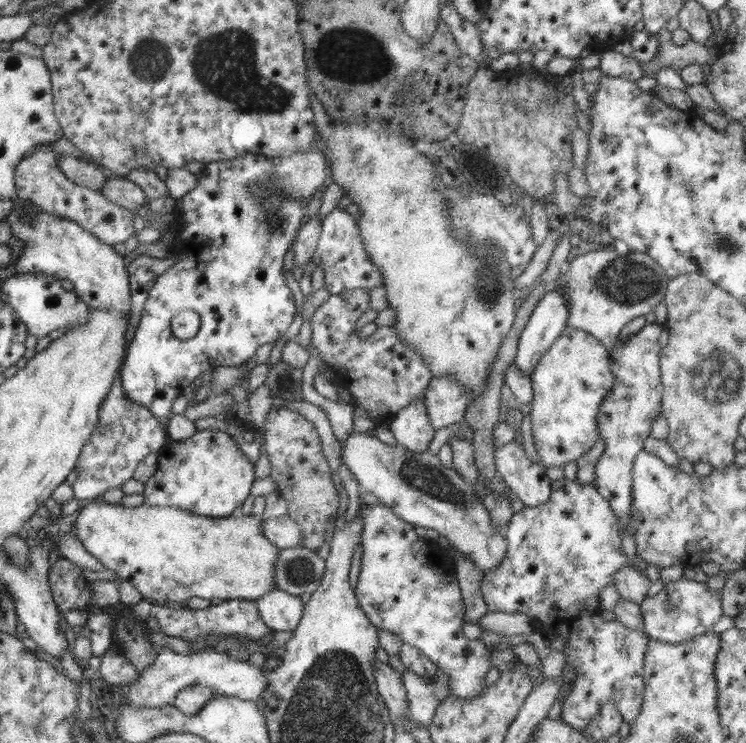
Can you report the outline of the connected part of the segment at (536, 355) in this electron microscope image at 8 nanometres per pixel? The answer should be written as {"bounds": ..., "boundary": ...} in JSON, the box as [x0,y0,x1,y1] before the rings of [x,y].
{"bounds":[513,287,569,375],"boundary":[[[555,287],[548,290],[520,334],[518,354],[513,364],[524,375],[532,375],[542,356],[567,328],[569,316],[565,294]]]}

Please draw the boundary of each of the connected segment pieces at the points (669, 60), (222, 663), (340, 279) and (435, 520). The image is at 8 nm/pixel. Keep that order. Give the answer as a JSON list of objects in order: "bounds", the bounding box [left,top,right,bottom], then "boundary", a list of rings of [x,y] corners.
[{"bounds":[641,31,720,78],"boundary":[[[662,31],[656,58],[641,64],[646,78],[655,78],[657,70],[661,66],[669,66],[677,71],[691,64],[712,65],[712,62],[714,64],[719,57],[720,45],[708,49],[704,44],[690,40],[684,45],[678,46],[672,42],[670,36],[670,32]]]},{"bounds":[125,647,267,707],"boundary":[[[162,647],[157,651],[156,660],[146,669],[140,671],[140,678],[125,689],[128,701],[126,704],[135,707],[163,707],[172,705],[179,690],[185,686],[202,685],[211,688],[214,694],[234,696],[242,700],[256,701],[265,692],[267,685],[264,670],[252,665],[248,661],[234,659],[216,650],[192,653],[192,655],[176,654],[171,648]]]},{"bounds":[311,207,383,295],"boundary":[[[336,207],[321,222],[320,236],[311,261],[324,270],[323,287],[331,295],[355,288],[371,290],[383,284],[383,276],[379,268],[364,250],[356,219],[342,208]]]},{"bounds":[340,433,506,574],"boundary":[[[350,433],[344,445],[340,443],[340,460],[358,481],[361,491],[378,497],[380,504],[390,507],[398,518],[415,527],[436,530],[454,550],[470,557],[486,574],[506,556],[506,528],[491,522],[488,506],[473,489],[474,485],[454,469],[444,467],[439,456],[425,451],[410,453],[404,447],[382,443],[369,433]]]}]

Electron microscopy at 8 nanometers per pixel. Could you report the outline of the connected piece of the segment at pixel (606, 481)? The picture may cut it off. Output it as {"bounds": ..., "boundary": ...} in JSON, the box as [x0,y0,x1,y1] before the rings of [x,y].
{"bounds":[594,323,664,536],"boundary":[[[647,323],[640,332],[636,332],[634,336],[628,337],[628,340],[618,340],[614,350],[609,350],[610,354],[610,370],[614,375],[614,386],[612,390],[606,394],[606,398],[602,400],[597,414],[597,430],[599,430],[599,438],[604,441],[606,448],[598,460],[595,467],[596,480],[594,486],[598,489],[606,502],[612,507],[616,516],[620,516],[624,521],[624,526],[628,534],[633,536],[633,526],[631,522],[631,502],[632,502],[632,468],[636,456],[643,450],[644,440],[650,437],[654,419],[662,412],[662,394],[663,385],[661,382],[660,370],[660,354],[662,348],[659,344],[659,338],[664,326],[656,323]]]}

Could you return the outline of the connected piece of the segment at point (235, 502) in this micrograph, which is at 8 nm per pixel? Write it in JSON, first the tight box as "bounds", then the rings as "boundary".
{"bounds":[144,428,255,517],"boundary":[[[216,428],[196,431],[185,441],[166,440],[157,453],[158,468],[147,482],[144,482],[145,501],[148,506],[171,506],[203,517],[230,517],[239,514],[240,507],[250,497],[251,486],[255,481],[255,468],[244,452],[239,450],[231,432]]]}

